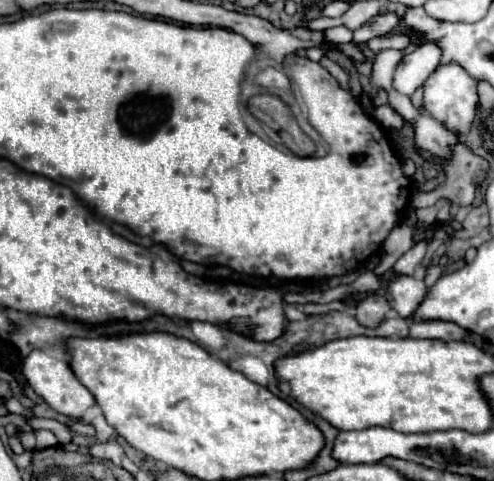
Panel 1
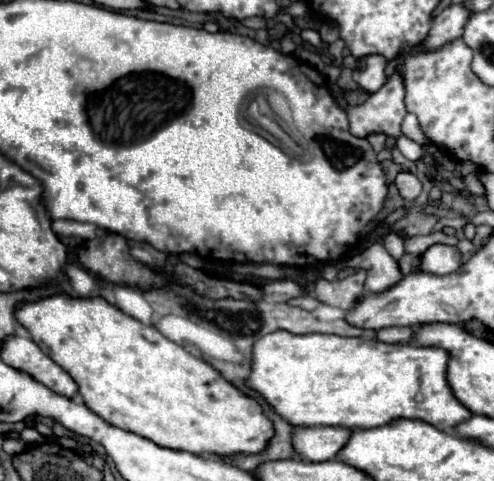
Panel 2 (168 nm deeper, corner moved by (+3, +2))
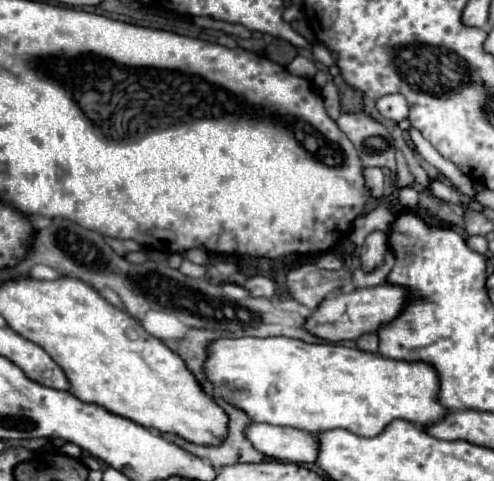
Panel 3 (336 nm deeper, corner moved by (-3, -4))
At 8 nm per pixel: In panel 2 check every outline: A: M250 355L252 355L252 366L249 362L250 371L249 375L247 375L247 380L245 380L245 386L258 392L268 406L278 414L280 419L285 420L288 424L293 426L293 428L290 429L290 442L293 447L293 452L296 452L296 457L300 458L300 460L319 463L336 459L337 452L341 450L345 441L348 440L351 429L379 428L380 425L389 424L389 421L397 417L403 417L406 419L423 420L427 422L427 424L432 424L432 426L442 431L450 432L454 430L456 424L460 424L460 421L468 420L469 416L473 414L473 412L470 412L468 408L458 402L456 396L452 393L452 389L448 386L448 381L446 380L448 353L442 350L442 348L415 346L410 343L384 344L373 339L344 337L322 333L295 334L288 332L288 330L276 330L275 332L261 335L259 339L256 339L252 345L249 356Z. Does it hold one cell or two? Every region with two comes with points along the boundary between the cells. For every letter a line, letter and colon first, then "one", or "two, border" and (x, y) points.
A: two, border (293, 426), (332, 425), (350, 429)

